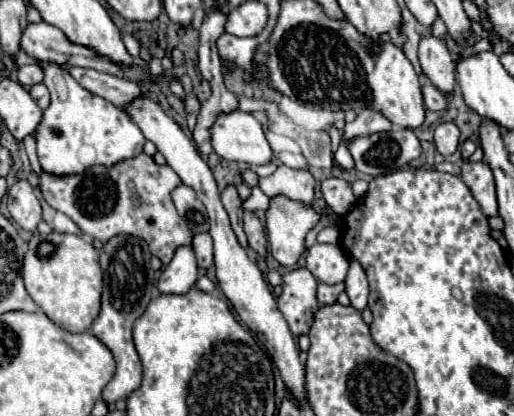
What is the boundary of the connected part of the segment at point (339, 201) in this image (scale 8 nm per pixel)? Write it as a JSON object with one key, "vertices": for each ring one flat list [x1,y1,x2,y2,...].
{"vertices":[[338,177,322,181,322,195,324,195,328,207,340,217,344,217,358,201,352,193,350,183,344,179,338,179]]}

